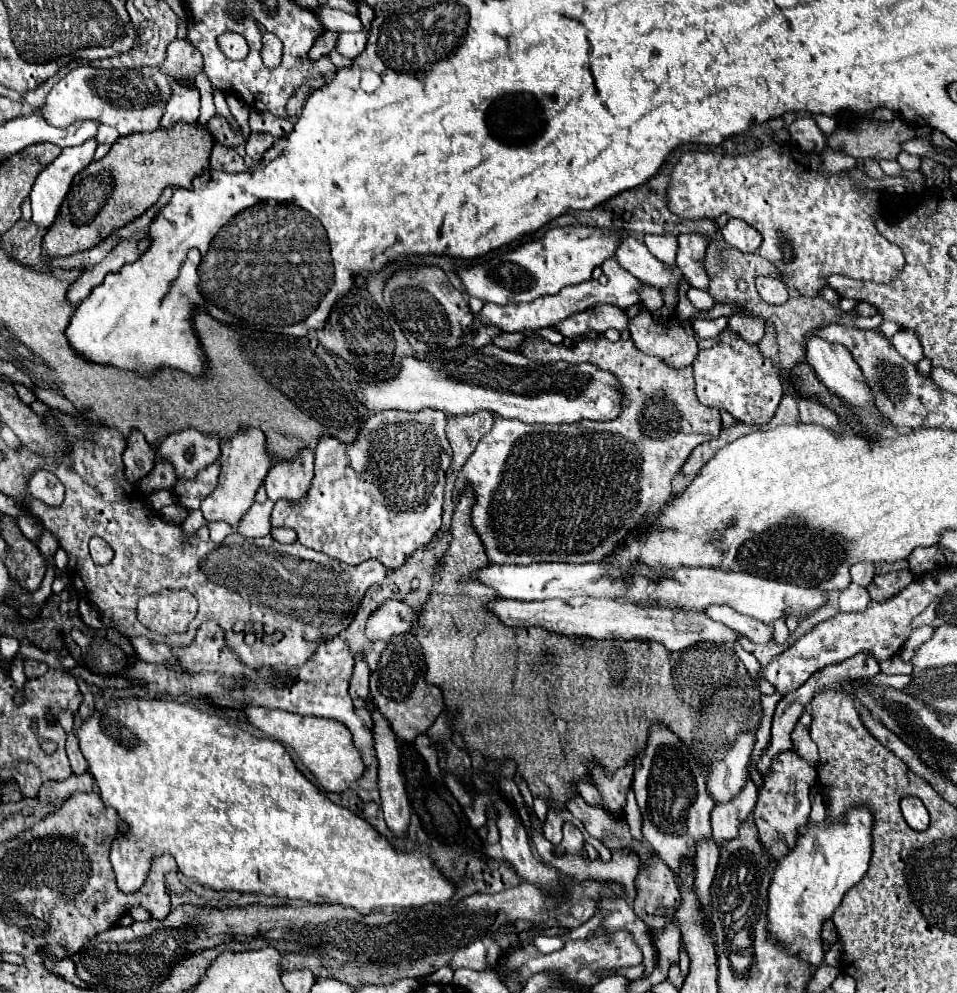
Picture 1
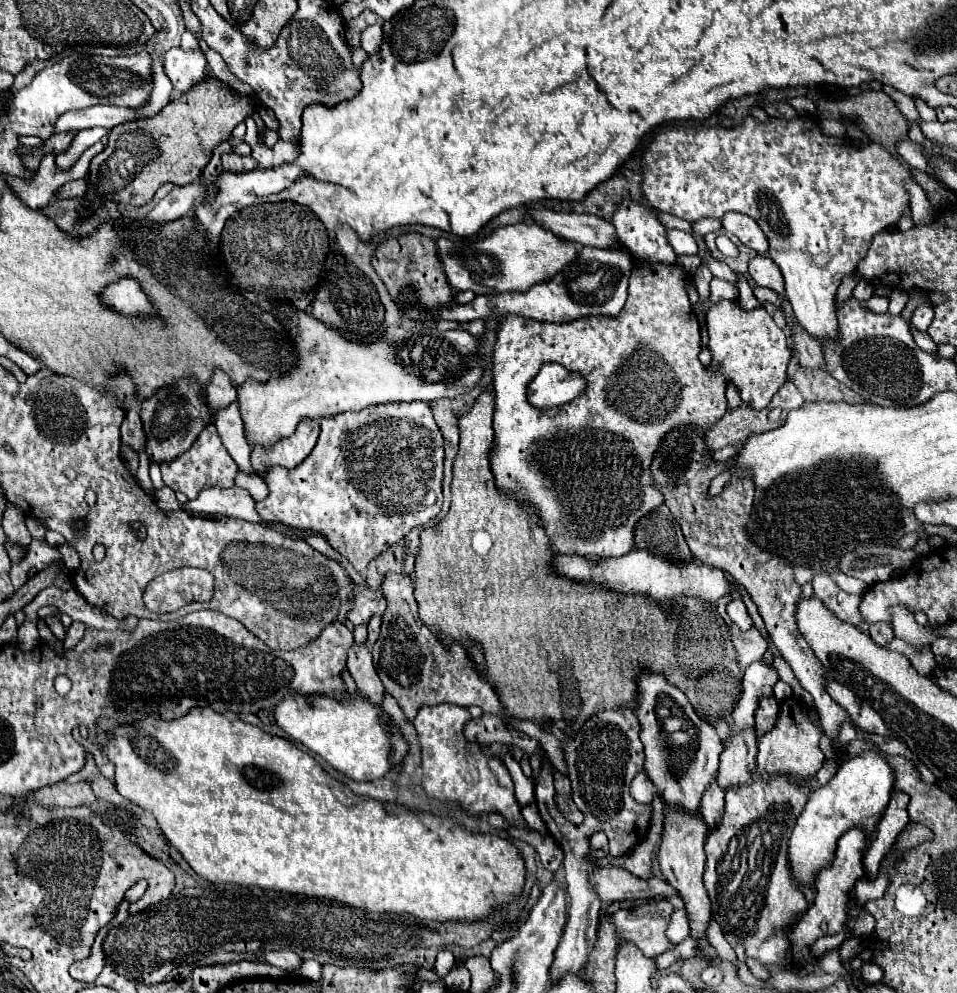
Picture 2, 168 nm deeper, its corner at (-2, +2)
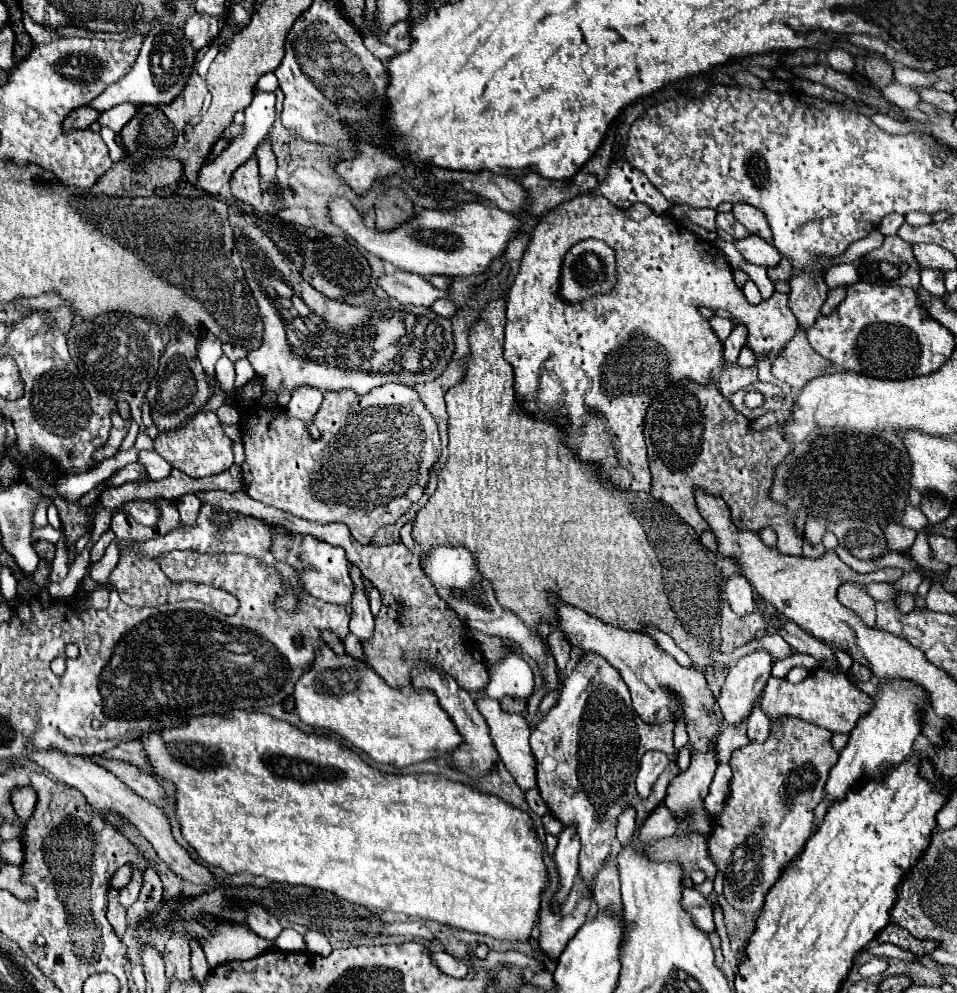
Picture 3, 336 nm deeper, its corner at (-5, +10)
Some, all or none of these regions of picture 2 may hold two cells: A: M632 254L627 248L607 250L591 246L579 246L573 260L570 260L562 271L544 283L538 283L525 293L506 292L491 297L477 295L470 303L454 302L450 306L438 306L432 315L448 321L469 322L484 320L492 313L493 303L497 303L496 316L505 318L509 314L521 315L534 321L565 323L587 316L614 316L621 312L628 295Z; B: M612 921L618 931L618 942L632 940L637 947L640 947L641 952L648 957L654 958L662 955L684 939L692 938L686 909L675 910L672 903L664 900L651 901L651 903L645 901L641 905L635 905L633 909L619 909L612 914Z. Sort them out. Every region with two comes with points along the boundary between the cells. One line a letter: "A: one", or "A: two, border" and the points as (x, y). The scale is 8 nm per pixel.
A: one
B: two, border (676, 910), (670, 916), (666, 927), (666, 935), (675, 944)

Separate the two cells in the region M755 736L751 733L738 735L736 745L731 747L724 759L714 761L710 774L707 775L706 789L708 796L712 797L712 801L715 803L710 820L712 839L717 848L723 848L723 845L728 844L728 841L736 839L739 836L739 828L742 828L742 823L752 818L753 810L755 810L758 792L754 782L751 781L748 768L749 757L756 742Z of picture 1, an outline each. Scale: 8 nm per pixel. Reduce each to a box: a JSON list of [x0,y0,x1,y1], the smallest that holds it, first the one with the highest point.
[[706,734,756,805],[710,778,757,848]]

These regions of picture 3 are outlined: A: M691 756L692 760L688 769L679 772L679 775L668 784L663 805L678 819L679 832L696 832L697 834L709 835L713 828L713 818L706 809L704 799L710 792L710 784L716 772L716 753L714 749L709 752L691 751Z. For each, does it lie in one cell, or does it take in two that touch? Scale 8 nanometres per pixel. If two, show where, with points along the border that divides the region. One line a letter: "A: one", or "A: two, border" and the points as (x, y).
A: one

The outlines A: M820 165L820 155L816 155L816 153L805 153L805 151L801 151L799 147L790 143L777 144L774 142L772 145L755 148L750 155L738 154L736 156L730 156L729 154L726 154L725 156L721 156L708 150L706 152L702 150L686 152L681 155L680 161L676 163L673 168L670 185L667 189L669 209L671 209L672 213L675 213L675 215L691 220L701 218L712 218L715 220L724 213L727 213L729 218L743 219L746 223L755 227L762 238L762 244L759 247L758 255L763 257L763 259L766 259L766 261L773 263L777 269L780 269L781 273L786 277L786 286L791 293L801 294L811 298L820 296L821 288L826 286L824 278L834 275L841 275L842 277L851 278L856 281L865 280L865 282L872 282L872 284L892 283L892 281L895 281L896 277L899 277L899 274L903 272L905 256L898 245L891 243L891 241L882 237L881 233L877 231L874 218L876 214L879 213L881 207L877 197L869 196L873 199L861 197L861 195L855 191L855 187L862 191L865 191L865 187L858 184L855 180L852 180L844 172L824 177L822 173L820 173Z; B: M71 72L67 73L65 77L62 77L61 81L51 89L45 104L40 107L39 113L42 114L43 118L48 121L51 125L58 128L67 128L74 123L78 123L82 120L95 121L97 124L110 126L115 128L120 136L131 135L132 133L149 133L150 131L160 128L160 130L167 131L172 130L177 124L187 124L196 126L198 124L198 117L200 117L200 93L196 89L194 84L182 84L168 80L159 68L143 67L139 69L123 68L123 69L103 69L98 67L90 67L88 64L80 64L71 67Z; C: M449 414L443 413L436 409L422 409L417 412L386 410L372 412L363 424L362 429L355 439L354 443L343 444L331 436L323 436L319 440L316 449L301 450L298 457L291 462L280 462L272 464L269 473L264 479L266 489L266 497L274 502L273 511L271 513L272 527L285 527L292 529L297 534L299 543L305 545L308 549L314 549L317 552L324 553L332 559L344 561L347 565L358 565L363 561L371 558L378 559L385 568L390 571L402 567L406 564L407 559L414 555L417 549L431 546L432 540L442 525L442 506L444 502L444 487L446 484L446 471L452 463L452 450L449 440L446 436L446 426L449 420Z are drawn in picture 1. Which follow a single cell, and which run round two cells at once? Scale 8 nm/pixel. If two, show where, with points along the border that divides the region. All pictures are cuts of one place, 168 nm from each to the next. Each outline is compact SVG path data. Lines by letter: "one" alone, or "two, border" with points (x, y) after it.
A: one
B: two, border (170, 81), (172, 94), (166, 102), (164, 113), (159, 121), (159, 127)
C: two, border (313, 451), (313, 475), (306, 496), (297, 503), (291, 503), (285, 499), (274, 502)

